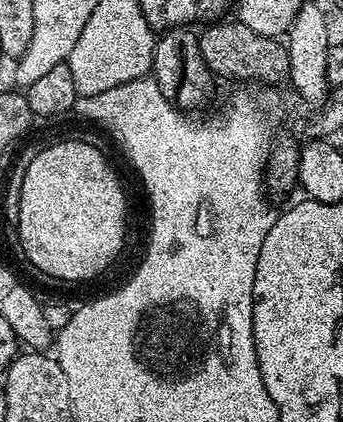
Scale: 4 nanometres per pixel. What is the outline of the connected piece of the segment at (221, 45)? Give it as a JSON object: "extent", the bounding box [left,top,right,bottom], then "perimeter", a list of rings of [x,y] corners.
{"extent":[199,21,288,84],"perimeter":[[[216,21],[199,32],[202,61],[206,61],[213,76],[224,79],[253,79],[253,84],[280,83],[288,76],[288,49],[279,38],[271,39],[246,29],[246,25],[235,21]]]}

